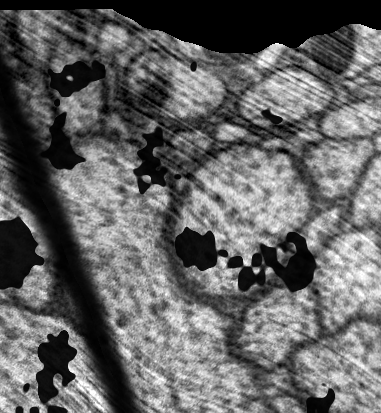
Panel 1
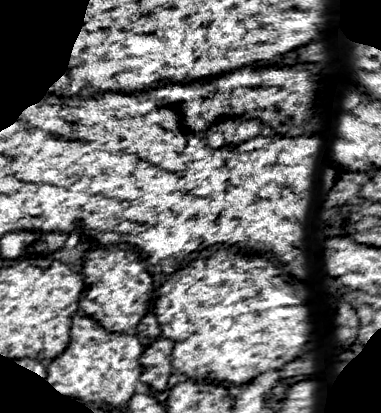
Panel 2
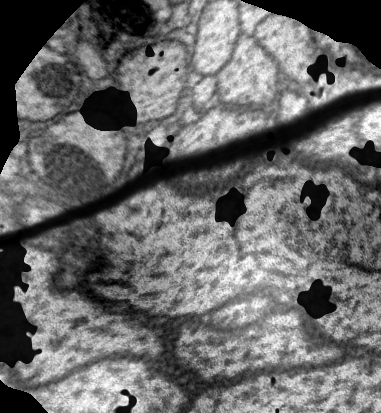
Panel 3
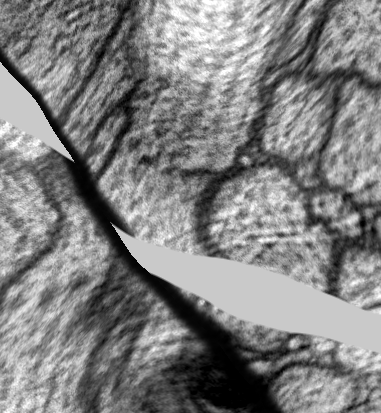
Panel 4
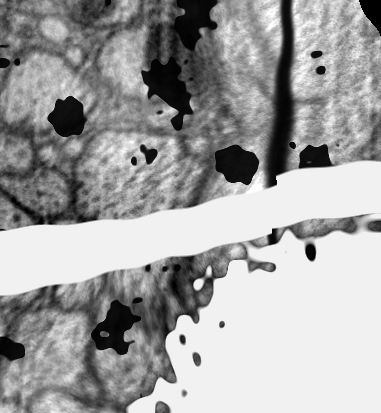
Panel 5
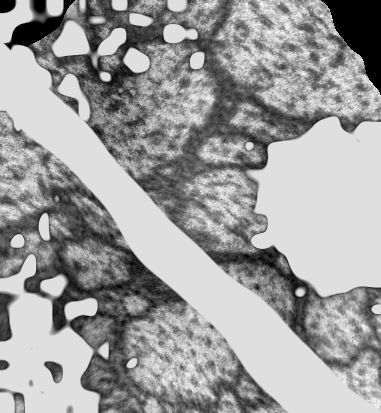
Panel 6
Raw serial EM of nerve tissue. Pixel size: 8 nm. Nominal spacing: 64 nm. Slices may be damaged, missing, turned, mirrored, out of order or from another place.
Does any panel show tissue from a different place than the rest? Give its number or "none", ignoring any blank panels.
none

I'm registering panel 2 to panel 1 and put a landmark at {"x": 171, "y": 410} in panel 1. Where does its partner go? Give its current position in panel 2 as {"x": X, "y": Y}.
{"x": 132, "y": 178}

